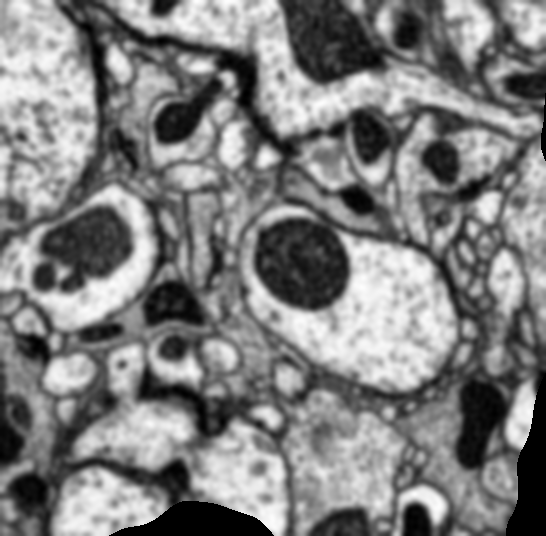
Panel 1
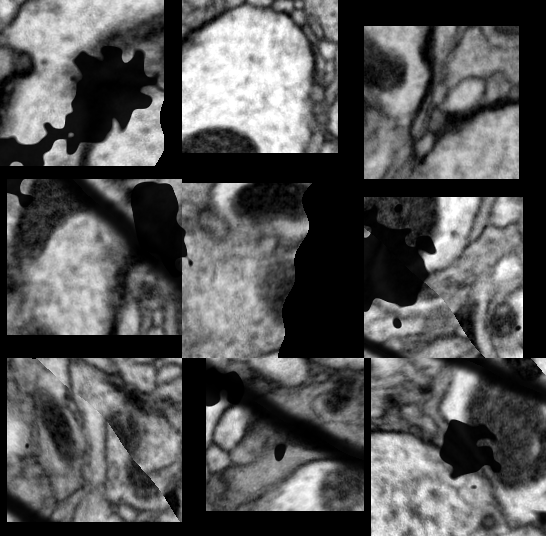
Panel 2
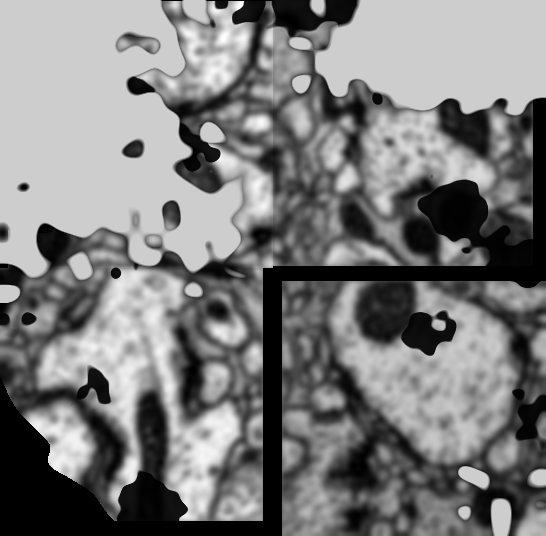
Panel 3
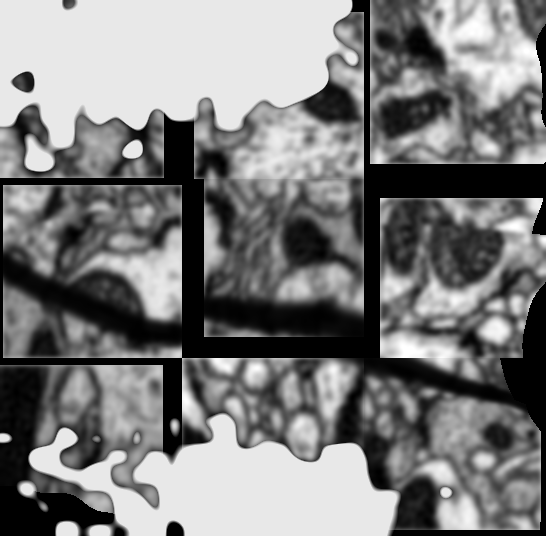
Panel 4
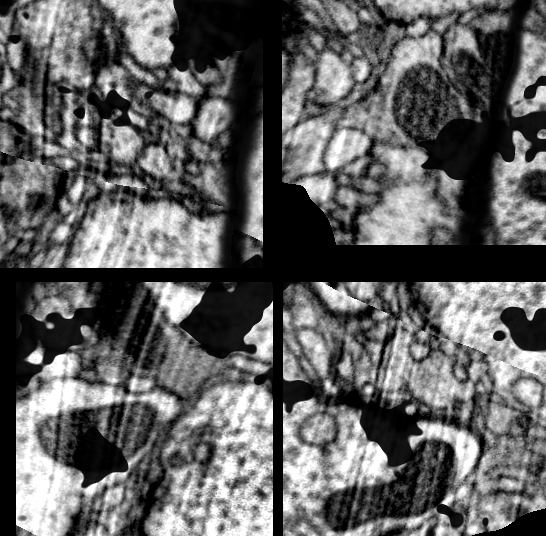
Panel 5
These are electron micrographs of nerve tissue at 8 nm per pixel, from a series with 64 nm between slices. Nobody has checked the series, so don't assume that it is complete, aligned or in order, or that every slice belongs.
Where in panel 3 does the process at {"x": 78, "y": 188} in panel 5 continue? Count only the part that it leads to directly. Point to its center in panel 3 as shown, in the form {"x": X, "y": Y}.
{"x": 415, "y": 478}

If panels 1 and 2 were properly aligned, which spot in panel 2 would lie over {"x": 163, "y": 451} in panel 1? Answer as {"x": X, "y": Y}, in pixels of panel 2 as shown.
{"x": 58, "y": 105}

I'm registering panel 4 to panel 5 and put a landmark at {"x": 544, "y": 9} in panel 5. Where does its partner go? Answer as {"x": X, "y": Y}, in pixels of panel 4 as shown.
{"x": 277, "y": 220}

